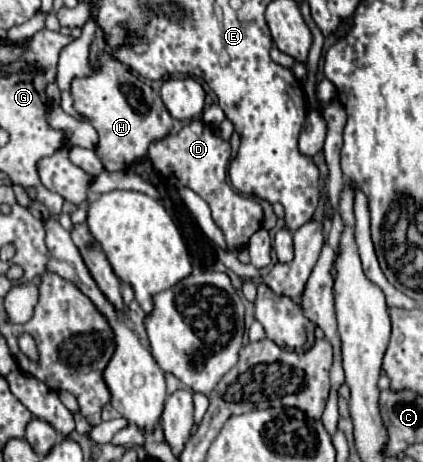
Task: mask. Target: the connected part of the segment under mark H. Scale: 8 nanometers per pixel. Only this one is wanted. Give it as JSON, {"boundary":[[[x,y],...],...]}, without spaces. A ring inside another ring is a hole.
{"boundary":[[[107,49],[107,55],[101,55],[101,67],[91,77],[75,79],[71,83],[71,95],[75,109],[83,113],[99,133],[95,153],[105,171],[123,171],[133,161],[143,159],[147,147],[153,141],[163,139],[173,127],[173,119],[159,93],[131,75],[127,67],[111,55],[111,49]]]}

